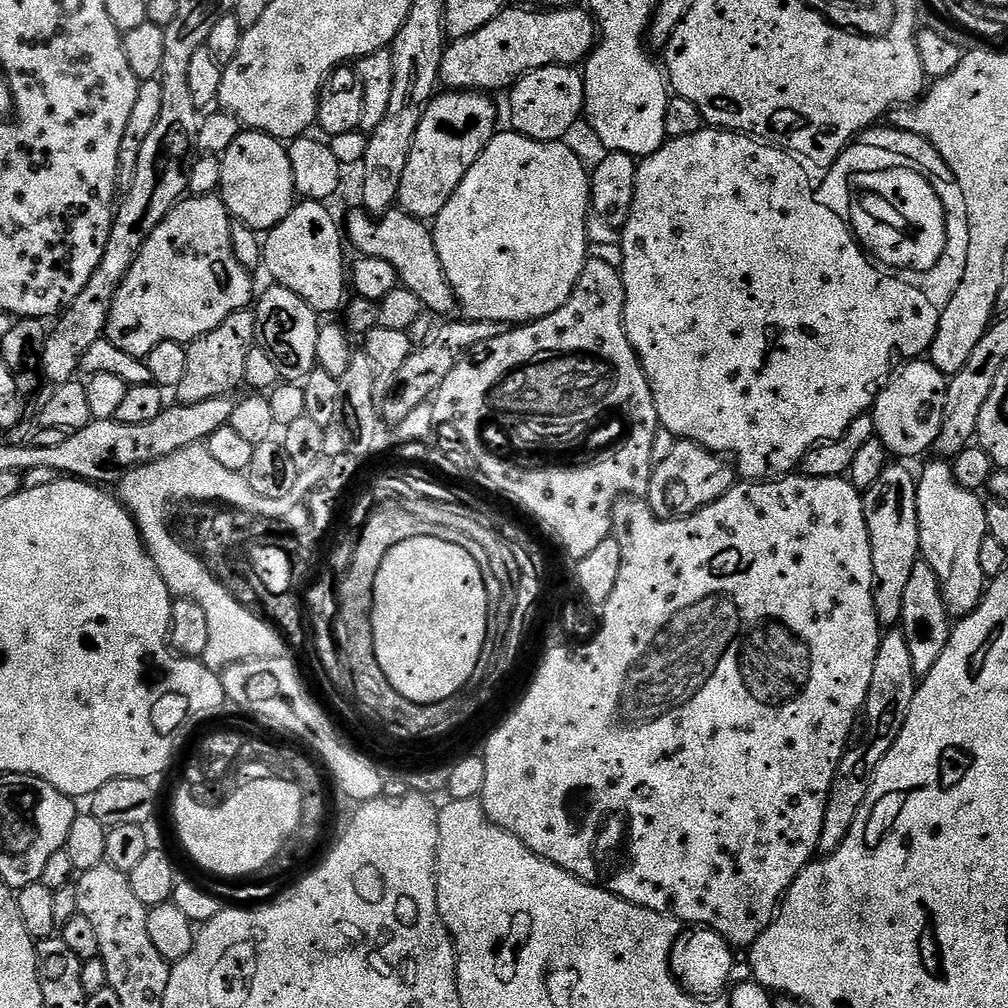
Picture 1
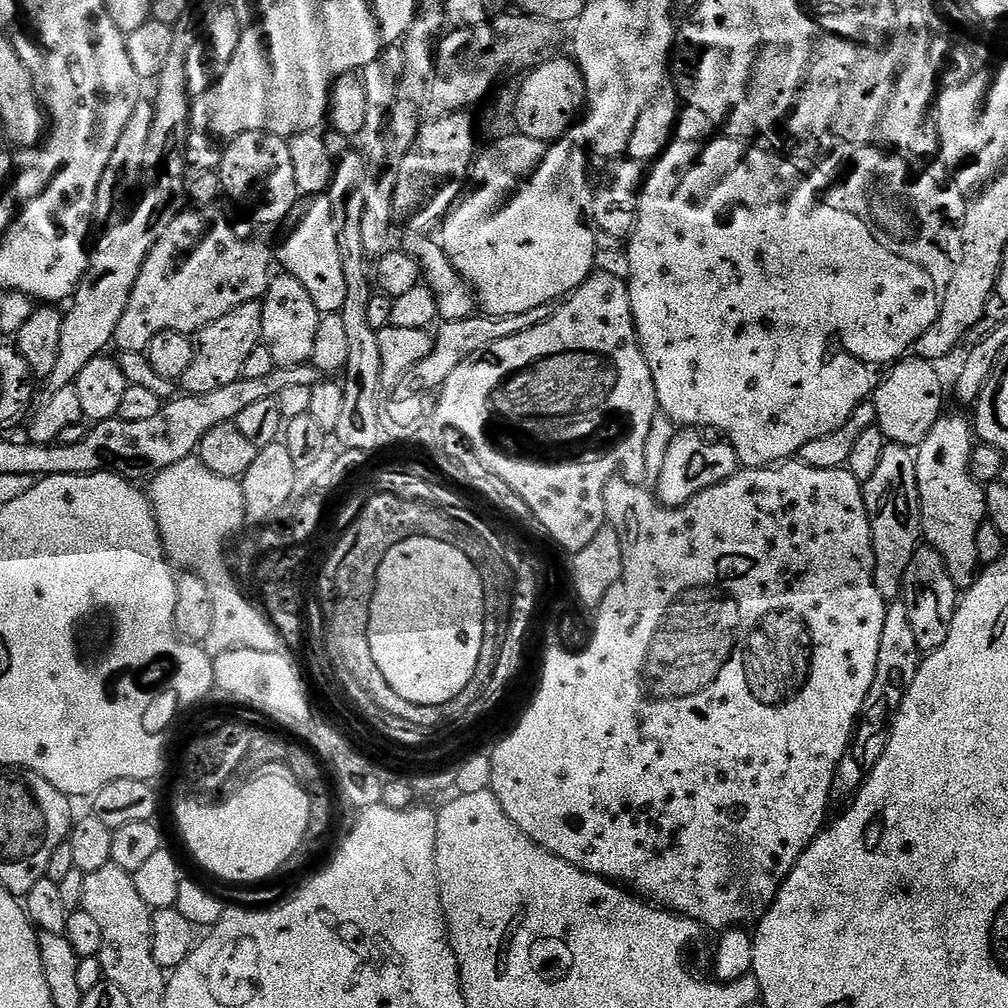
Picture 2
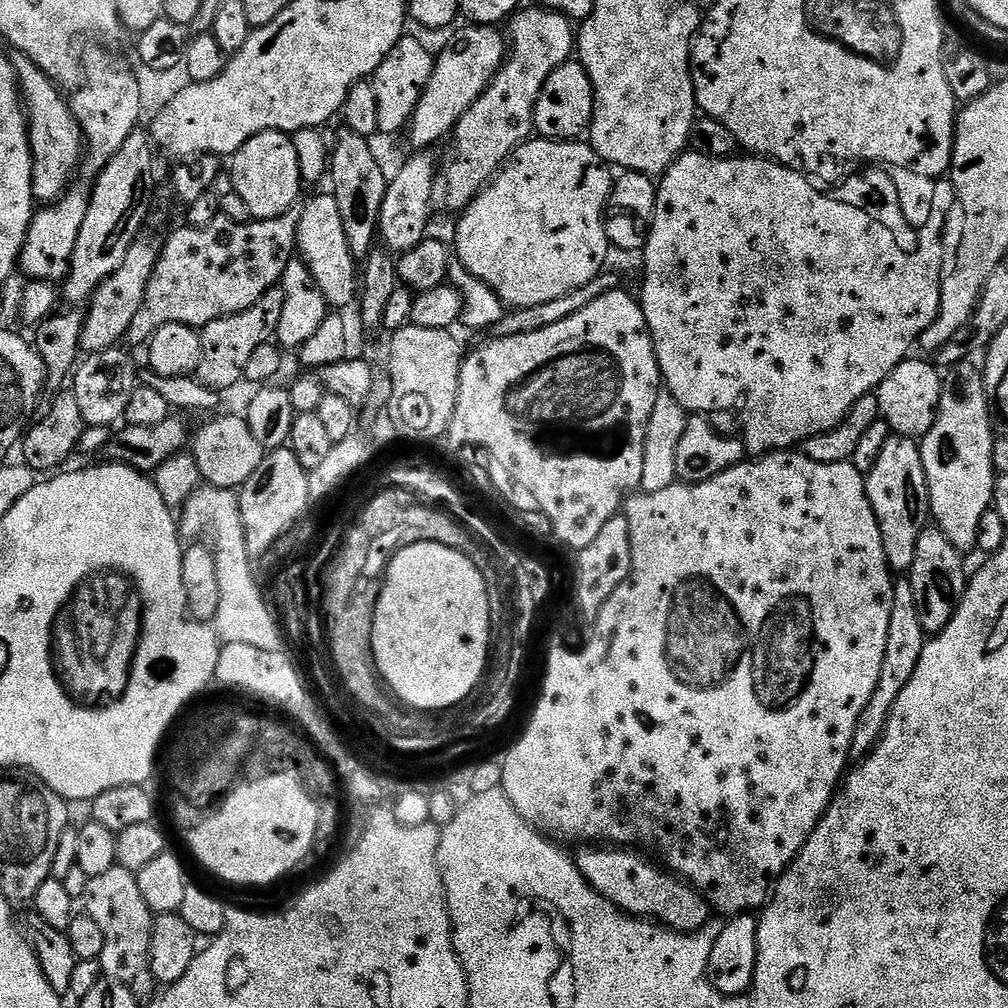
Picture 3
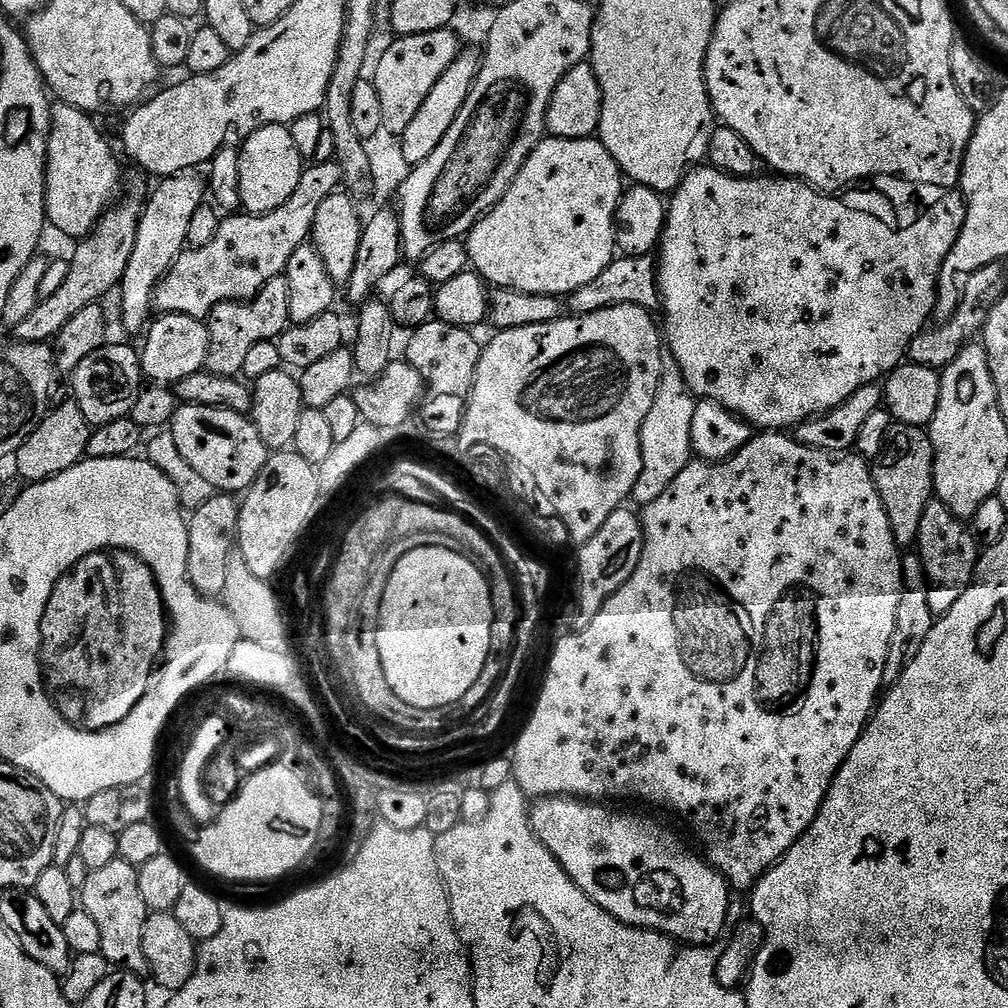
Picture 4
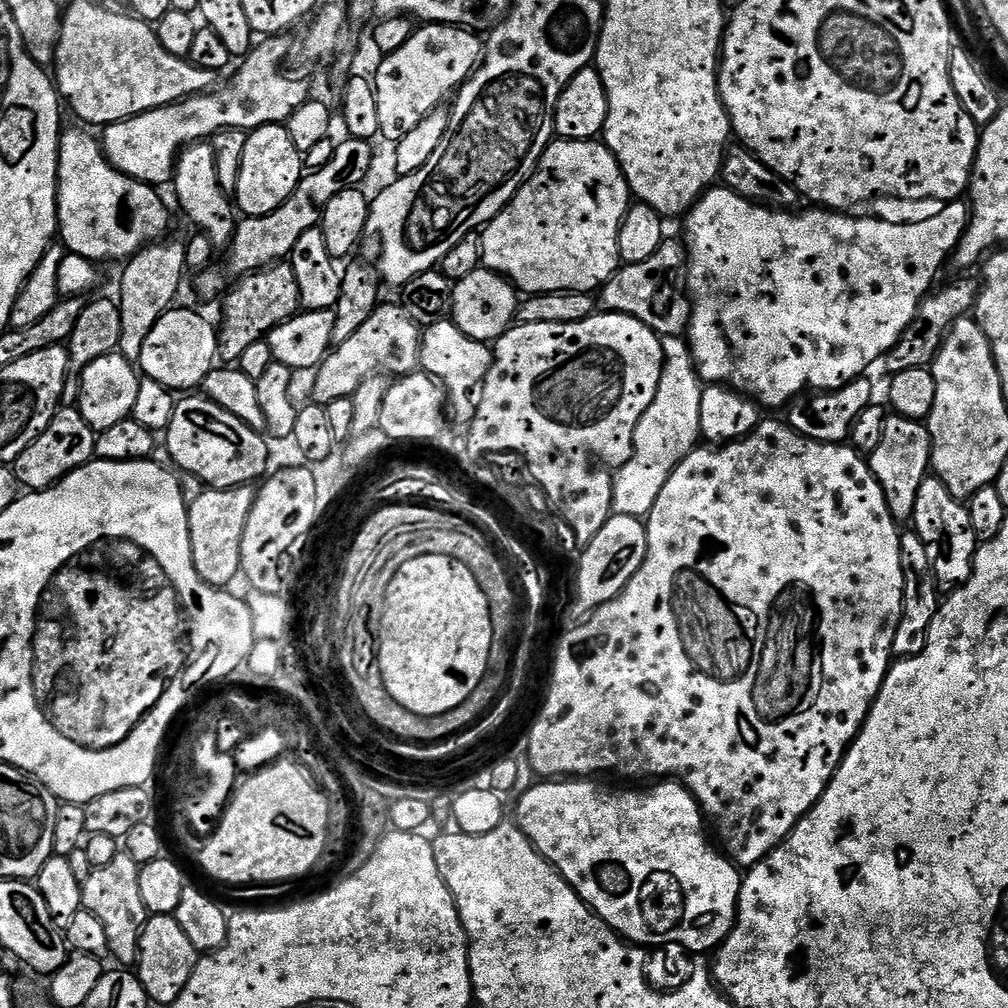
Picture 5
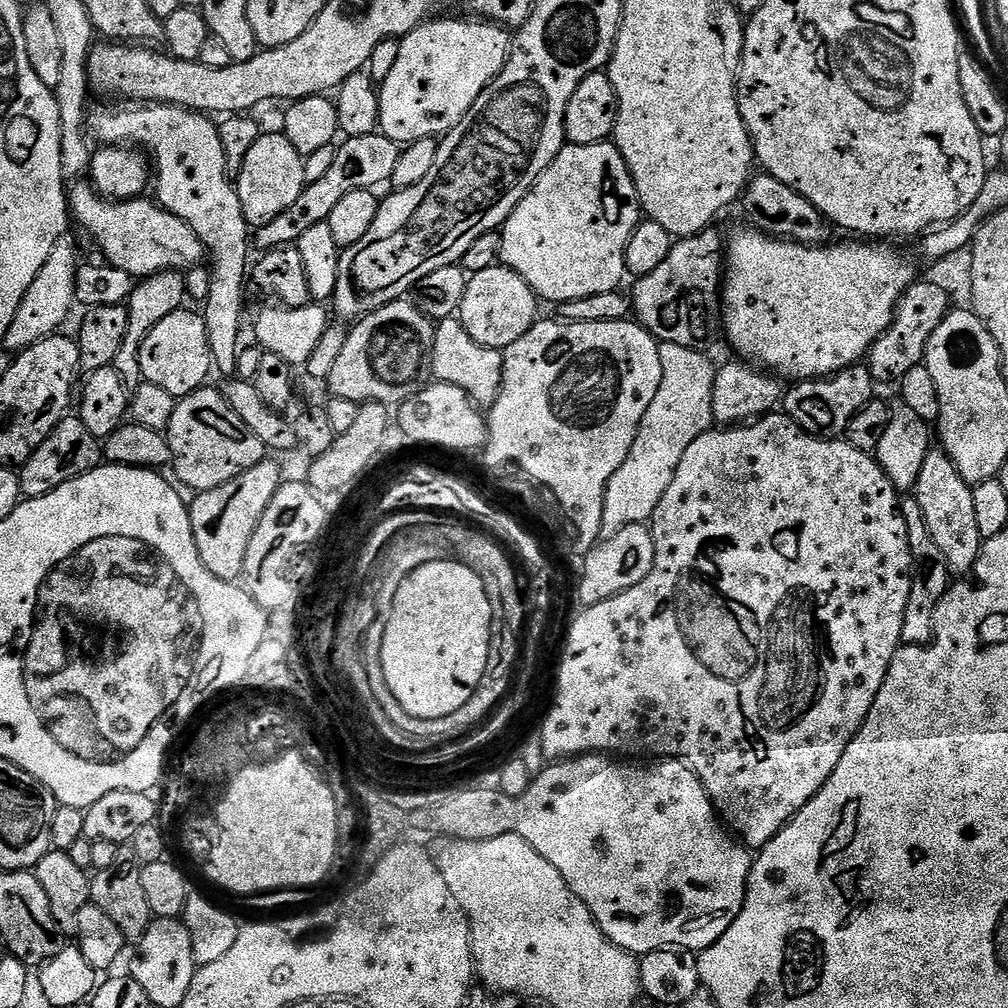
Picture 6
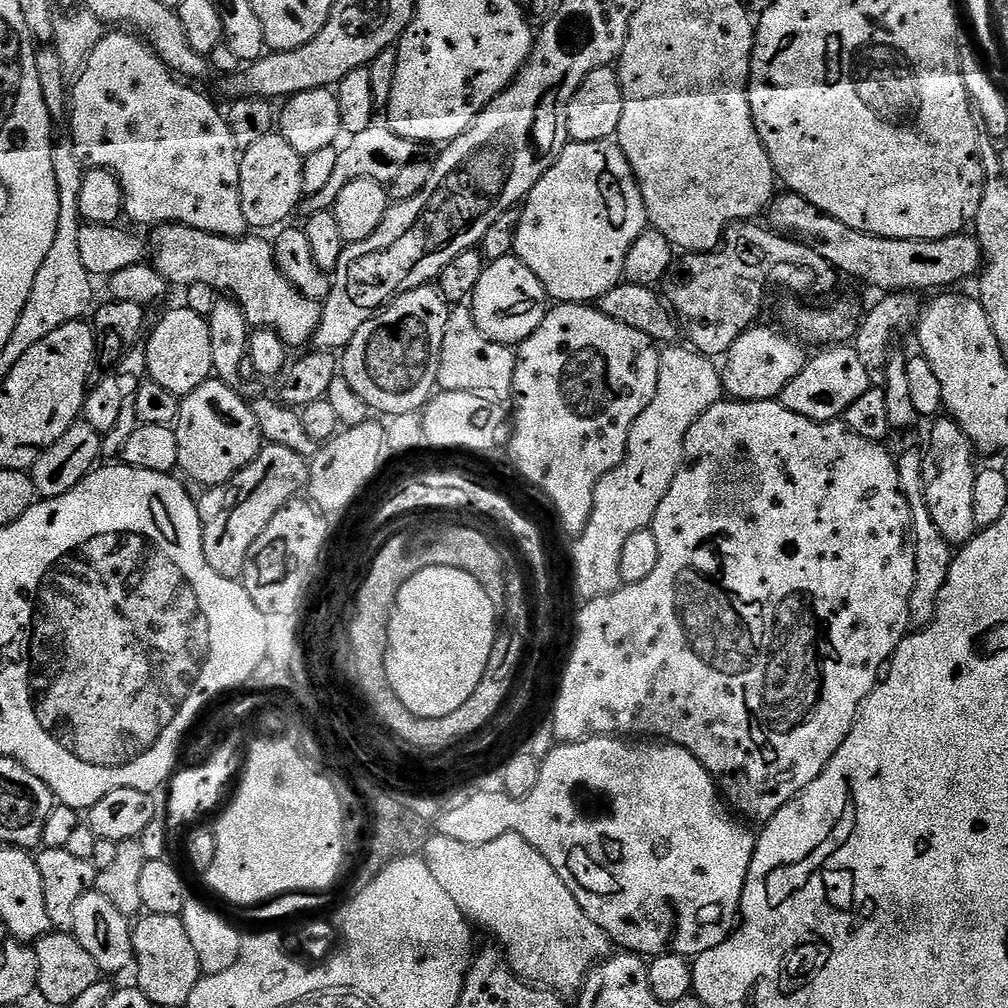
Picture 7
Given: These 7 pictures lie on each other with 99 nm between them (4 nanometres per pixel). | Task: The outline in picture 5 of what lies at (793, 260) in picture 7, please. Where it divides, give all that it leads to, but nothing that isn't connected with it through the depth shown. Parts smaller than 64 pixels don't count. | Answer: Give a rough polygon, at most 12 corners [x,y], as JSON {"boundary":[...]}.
{"boundary":[[665,239],[599,289],[605,312],[684,336],[686,248]]}

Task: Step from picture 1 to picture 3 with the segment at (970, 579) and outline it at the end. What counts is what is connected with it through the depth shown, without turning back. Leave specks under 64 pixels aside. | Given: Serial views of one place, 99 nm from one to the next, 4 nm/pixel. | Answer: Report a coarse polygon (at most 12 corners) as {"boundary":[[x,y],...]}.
{"boundary":[[947,369],[919,441],[935,527],[962,554],[992,507],[984,373]]}

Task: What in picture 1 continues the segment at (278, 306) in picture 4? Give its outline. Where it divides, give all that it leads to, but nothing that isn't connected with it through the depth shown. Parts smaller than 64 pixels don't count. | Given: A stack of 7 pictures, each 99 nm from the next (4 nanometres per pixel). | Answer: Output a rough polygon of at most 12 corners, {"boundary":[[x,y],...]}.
{"boundary":[[255,311],[187,345],[182,404],[235,393],[257,340]]}

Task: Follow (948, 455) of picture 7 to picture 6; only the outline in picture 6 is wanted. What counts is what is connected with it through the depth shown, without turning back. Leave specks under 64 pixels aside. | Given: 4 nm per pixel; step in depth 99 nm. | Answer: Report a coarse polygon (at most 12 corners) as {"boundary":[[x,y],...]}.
{"boundary":[[929,450],[914,499],[949,573],[973,571],[973,485]]}

